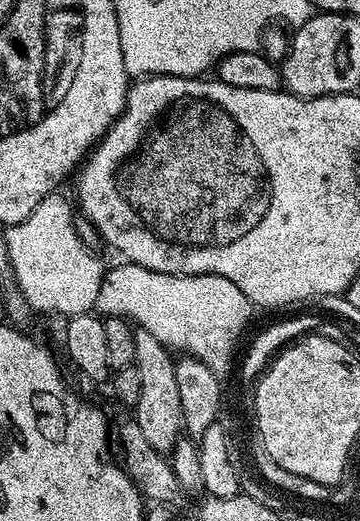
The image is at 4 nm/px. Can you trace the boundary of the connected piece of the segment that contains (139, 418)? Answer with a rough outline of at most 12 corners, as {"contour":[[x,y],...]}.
{"contour":[[135,329],[133,420],[170,454],[184,432],[172,350]]}

